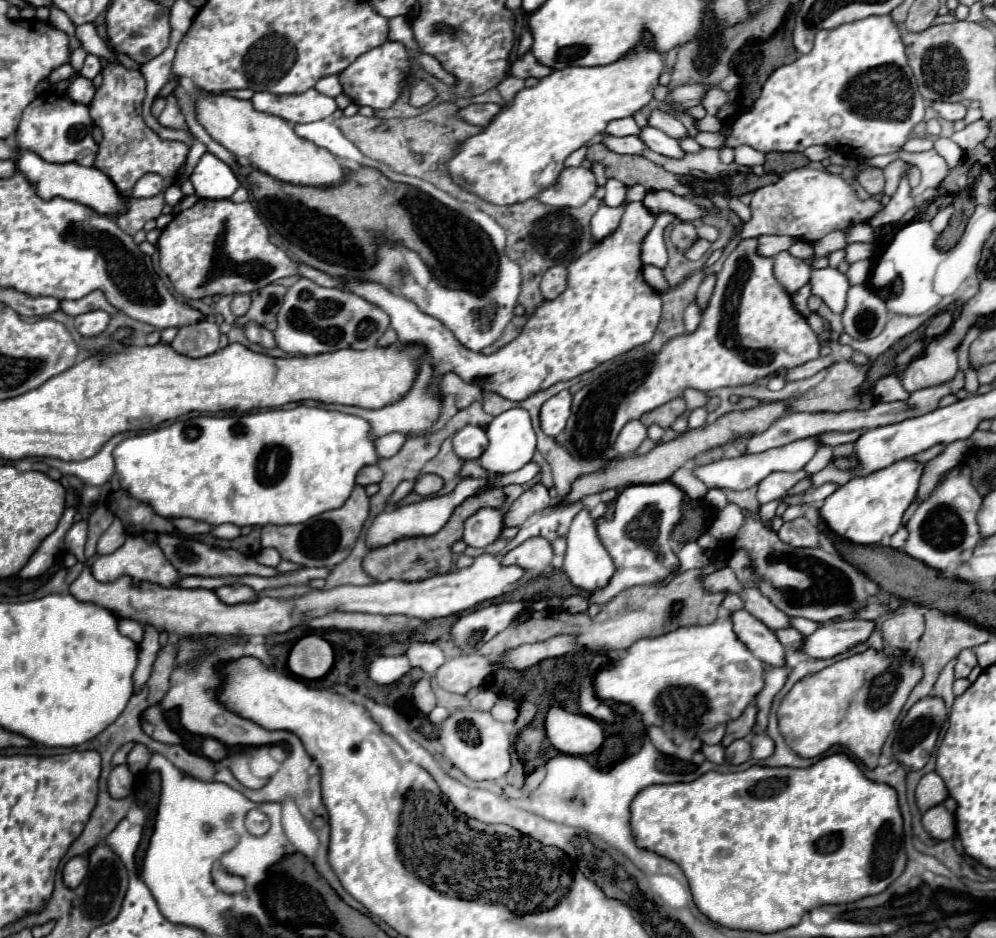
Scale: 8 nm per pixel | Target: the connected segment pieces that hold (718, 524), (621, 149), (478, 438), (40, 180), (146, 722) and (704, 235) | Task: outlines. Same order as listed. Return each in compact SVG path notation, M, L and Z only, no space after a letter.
M728 503L720 513L718 517L714 519L714 523L710 525L708 533L714 535L718 541L724 539L724 537L732 537L736 533L736 529L744 524L744 516L742 510L738 505L734 503Z
M604 135L602 141L610 151L614 153L622 153L622 155L642 155L642 151L646 149L646 145L640 141L640 137L630 135L630 137L612 137L612 135Z
M466 425L454 435L454 453L464 461L478 459L488 445L488 437L482 427Z
M16 149L16 151L18 151L16 169L34 185L38 197L42 197L42 199L62 197L62 199L78 201L90 209L96 209L96 203L100 203L98 211L102 215L118 215L118 213L126 211L126 199L118 193L114 183L102 171L98 171L94 167L74 165L74 163L48 163L38 153L28 151L28 149Z
M152 705L152 707L144 709L144 713L142 713L142 731L148 737L152 737L160 743L170 743L170 745L180 743L180 737L166 725L160 705Z
M700 225L698 227L698 237L700 239L706 239L706 241L710 241L710 243L714 243L716 239L718 239L718 235L720 235L720 229L718 227L714 227L714 225Z

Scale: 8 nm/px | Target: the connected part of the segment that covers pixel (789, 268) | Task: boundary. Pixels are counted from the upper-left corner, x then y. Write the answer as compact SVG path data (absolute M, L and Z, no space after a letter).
M782 251L774 257L774 275L788 293L796 293L800 287L804 287L810 281L810 273L812 267L788 251Z

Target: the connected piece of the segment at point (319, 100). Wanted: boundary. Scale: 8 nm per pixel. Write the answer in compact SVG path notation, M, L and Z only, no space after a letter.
M308 89L302 95L274 95L274 93L254 93L252 105L256 111L276 115L290 125L296 123L312 123L320 119L332 117L338 109L332 97L318 93L316 89Z

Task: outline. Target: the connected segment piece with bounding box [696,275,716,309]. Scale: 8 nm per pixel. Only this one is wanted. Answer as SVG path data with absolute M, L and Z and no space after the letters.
M708 275L708 277L706 277L706 279L700 283L700 287L698 287L698 295L696 295L696 299L698 299L698 305L700 305L702 309L706 307L708 299L712 297L714 283L716 283L716 275Z

